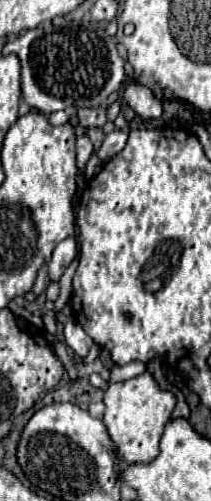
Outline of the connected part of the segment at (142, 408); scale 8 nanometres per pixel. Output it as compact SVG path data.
M143 372L131 380L125 382L111 382L105 390L105 416L103 424L117 446L117 452L121 452L121 458L127 464L137 462L151 462L157 456L157 446L165 428L165 422L169 422L171 412L175 408L175 396L169 390L159 388L157 380Z

